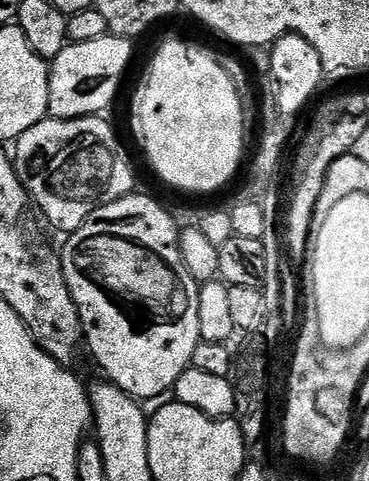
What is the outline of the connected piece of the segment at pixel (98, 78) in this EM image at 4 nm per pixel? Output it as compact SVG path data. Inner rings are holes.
M127 36L94 38L94 42L69 43L50 62L48 74L48 116L53 120L76 120L80 116L99 116L116 100L120 83L132 60L133 41Z

